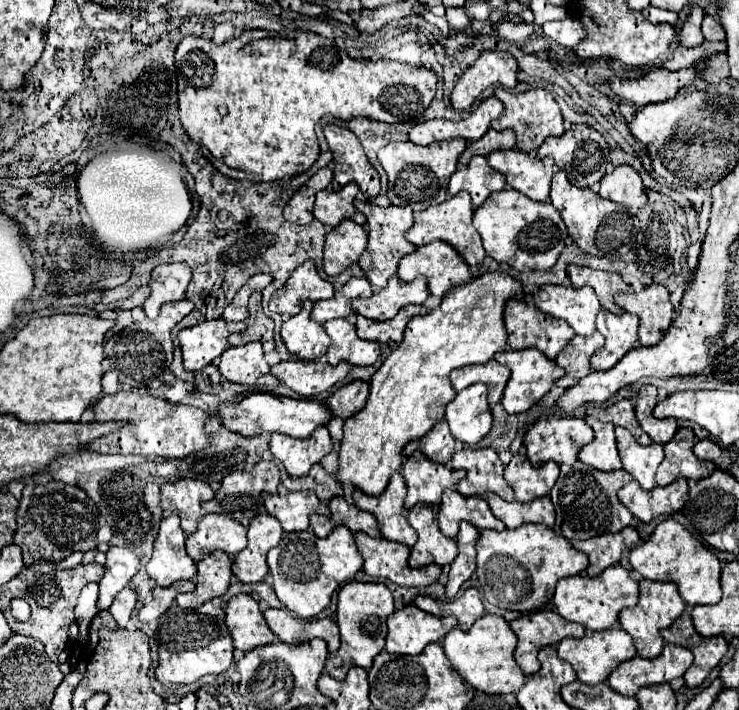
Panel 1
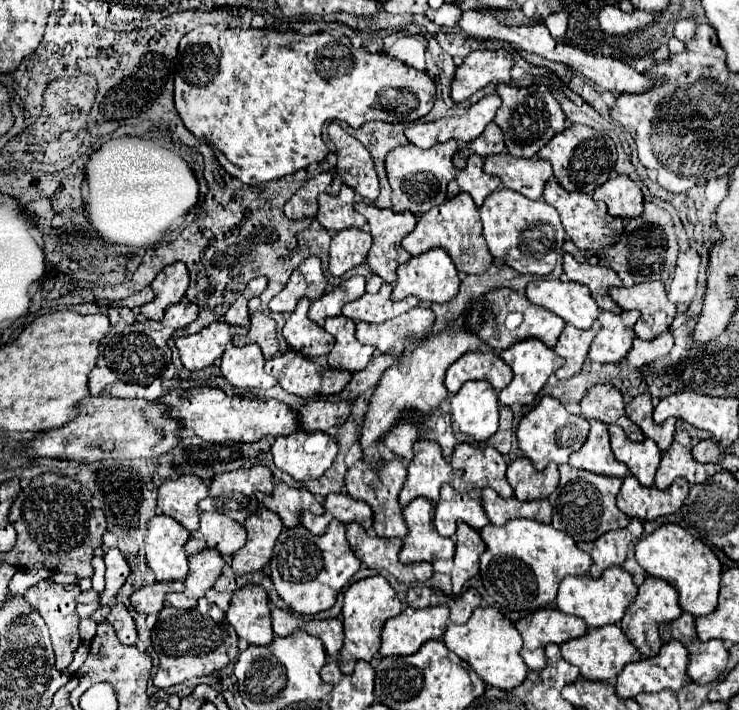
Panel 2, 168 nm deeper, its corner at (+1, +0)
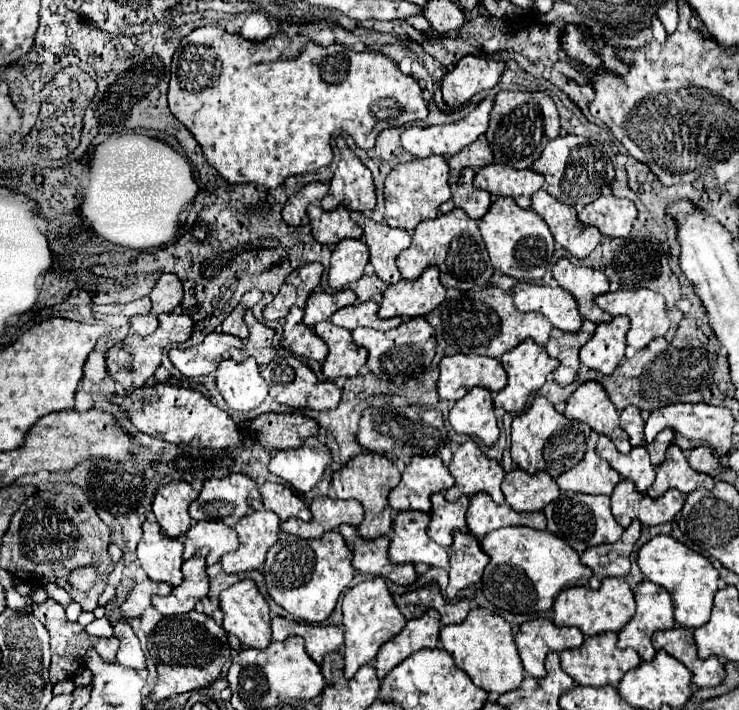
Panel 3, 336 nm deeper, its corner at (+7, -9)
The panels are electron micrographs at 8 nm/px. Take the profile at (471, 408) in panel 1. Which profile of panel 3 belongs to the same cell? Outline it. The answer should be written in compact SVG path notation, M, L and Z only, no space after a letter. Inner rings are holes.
M475 387L459 399L449 413L449 421L457 433L471 435L485 445L493 445L499 437L493 397L485 387Z

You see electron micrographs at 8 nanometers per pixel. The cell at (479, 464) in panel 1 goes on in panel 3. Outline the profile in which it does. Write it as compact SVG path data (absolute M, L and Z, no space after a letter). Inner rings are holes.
M467 441L455 451L449 473L455 479L455 485L445 491L445 497L449 501L459 499L461 495L471 497L479 491L489 493L497 505L505 501L501 493L501 481L505 477L505 471L499 461L485 457L475 441Z

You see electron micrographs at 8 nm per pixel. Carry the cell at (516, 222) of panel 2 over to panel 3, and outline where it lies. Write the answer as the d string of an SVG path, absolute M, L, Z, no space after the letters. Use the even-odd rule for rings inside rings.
M493 199L485 217L479 219L479 229L497 271L527 283L543 279L553 259L555 241L547 223L533 209L521 209L511 199Z

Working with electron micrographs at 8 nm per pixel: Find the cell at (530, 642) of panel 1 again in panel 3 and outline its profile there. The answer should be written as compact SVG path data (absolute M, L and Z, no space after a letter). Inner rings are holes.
M531 619L519 627L515 643L523 661L527 675L543 677L545 675L545 657L549 651L565 651L583 645L585 637L575 627L557 627L549 619Z

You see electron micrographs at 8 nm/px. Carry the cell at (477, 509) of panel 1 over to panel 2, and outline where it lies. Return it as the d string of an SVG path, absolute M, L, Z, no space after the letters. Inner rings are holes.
M449 484L441 488L441 500L435 506L435 528L441 536L453 536L457 522L467 522L475 530L489 524L477 492L459 494Z

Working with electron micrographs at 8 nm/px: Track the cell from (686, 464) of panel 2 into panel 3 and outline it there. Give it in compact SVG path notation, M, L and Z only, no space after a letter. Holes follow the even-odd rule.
M671 445L667 449L667 457L665 461L657 467L657 479L655 483L647 489L649 497L661 497L667 489L679 489L681 493L691 493L699 487L713 487L715 479L705 475L705 473L697 473L695 469L689 467L683 451L677 445Z

